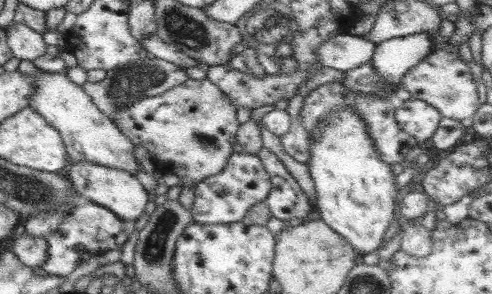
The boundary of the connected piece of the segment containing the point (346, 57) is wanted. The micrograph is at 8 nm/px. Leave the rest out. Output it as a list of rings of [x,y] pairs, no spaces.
[[[344,33],[329,38],[323,45],[315,48],[314,54],[323,67],[341,72],[371,62],[377,45],[364,37]]]

